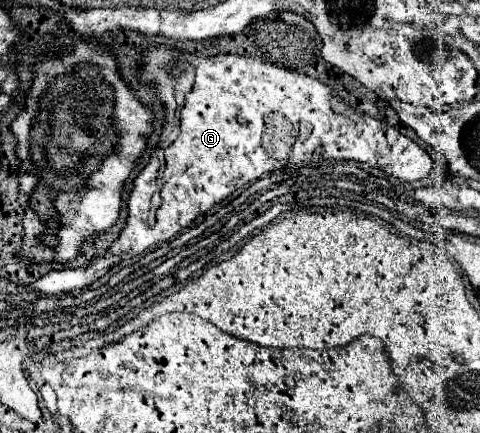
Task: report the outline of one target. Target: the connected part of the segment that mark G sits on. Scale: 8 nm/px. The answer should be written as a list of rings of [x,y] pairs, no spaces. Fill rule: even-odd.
[[[165,45],[149,48],[143,56],[140,79],[153,83],[153,87],[159,91],[159,97],[167,107],[167,123],[163,124],[158,146],[151,154],[151,161],[133,181],[127,225],[103,259],[97,259],[81,269],[51,271],[38,279],[41,295],[59,295],[63,291],[89,287],[91,283],[101,279],[107,269],[111,269],[115,263],[131,259],[153,245],[177,237],[199,215],[205,215],[215,203],[223,201],[233,191],[289,165],[305,165],[309,161],[321,159],[361,161],[375,169],[387,171],[387,175],[403,181],[421,181],[427,179],[433,171],[433,161],[429,153],[421,149],[415,141],[411,141],[409,137],[405,137],[395,127],[383,121],[377,121],[363,113],[355,113],[349,105],[337,105],[337,97],[333,95],[333,91],[309,75],[287,71],[255,57],[203,57],[188,52],[182,54]]]

